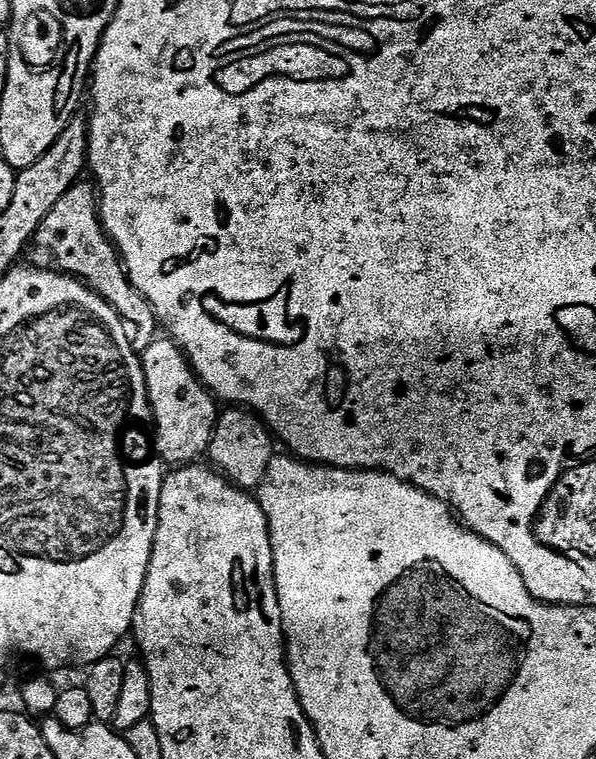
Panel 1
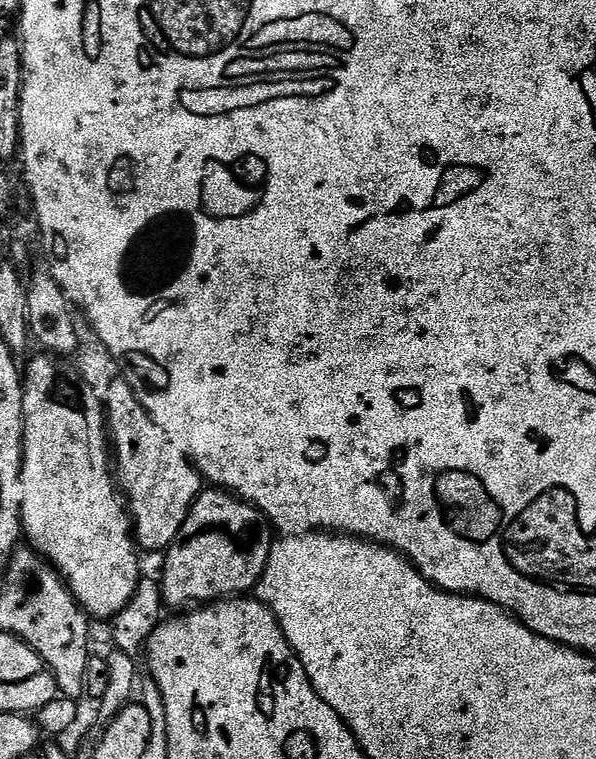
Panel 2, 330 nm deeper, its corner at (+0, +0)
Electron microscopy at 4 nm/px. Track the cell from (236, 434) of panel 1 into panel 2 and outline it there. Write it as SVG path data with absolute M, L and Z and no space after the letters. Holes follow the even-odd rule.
M227 490L201 491L188 511L182 530L176 535L176 541L166 549L163 557L162 591L165 605L169 609L176 608L172 610L188 610L193 606L211 604L225 598L240 598L251 593L268 565L268 555L273 543L274 532L267 516L263 516L253 504L246 503Z

